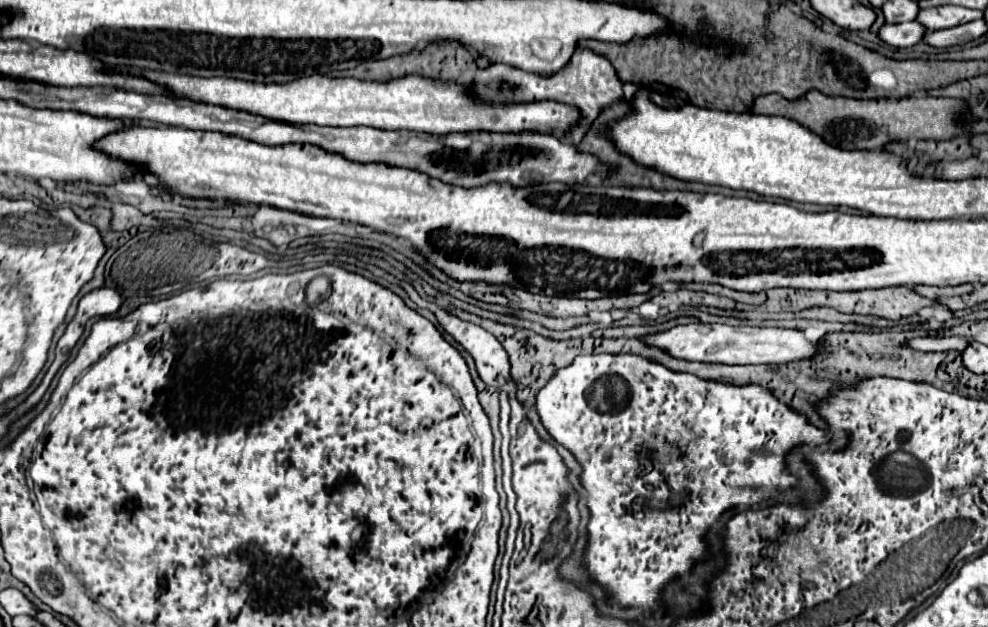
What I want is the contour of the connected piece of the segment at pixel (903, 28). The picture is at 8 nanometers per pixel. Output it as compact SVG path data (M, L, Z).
M916 20L912 22L902 22L902 24L884 24L878 30L880 40L884 40L886 44L894 46L894 48L908 48L914 46L922 40L926 28L922 28Z

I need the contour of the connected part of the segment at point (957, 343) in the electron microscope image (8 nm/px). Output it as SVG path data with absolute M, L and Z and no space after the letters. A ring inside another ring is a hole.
M914 338L910 340L910 346L916 350L924 350L924 352L946 352L946 350L966 350L968 340L964 338Z

